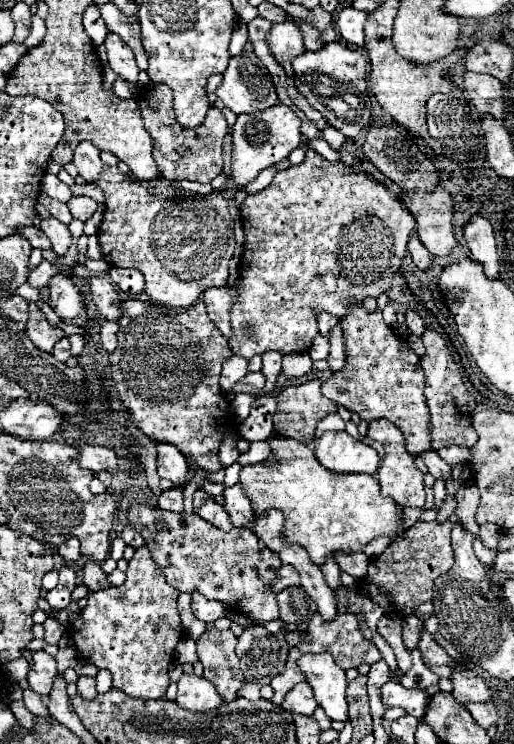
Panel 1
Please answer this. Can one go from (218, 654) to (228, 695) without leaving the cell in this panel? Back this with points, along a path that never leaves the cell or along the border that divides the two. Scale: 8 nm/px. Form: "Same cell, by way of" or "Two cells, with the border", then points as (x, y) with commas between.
Same cell, by way of (226, 694)

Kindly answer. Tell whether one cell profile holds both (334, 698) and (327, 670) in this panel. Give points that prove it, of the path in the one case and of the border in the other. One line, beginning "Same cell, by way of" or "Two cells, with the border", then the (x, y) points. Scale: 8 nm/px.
Same cell, by way of (334, 685)

